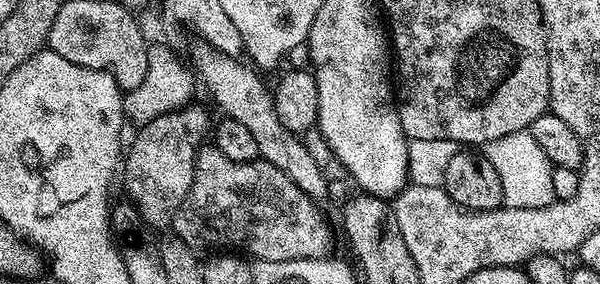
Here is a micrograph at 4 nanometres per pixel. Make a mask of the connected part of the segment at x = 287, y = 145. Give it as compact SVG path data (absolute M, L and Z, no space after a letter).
M200 42L195 53L195 67L200 84L207 86L209 94L215 98L217 106L223 110L222 114L233 121L241 121L249 133L253 133L253 141L257 141L258 158L265 163L272 163L293 185L297 185L305 194L316 201L323 201L329 190L326 177L317 169L309 149L305 149L302 138L293 134L285 125L281 125L281 117L277 117L275 97L272 90L263 85L263 78L254 66L241 62L238 58L223 55L212 49L206 42Z

